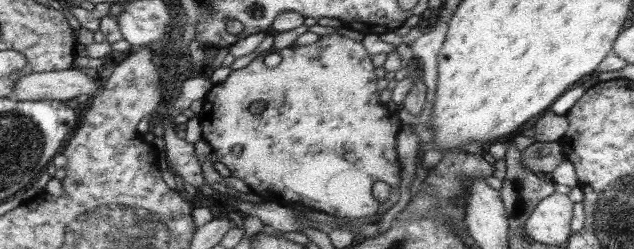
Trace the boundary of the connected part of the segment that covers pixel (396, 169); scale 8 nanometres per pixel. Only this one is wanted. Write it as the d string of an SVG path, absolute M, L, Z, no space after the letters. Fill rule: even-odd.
M336 33L322 35L318 41L304 47L288 47L274 53L280 55L278 67L266 67L262 61L268 53L262 53L248 63L246 69L236 69L222 83L212 85L202 99L202 111L198 113L202 141L206 141L212 147L212 155L228 167L230 177L244 181L264 203L300 203L310 211L328 213L336 219L364 219L364 223L378 223L382 215L396 205L398 185L402 183L400 165L396 163L394 153L400 121L390 105L378 101L378 79L374 75L376 67L372 57L364 51L362 43ZM234 147L240 147L238 155L232 155ZM376 181L384 181L392 187L390 197L382 203L370 195L370 187Z

